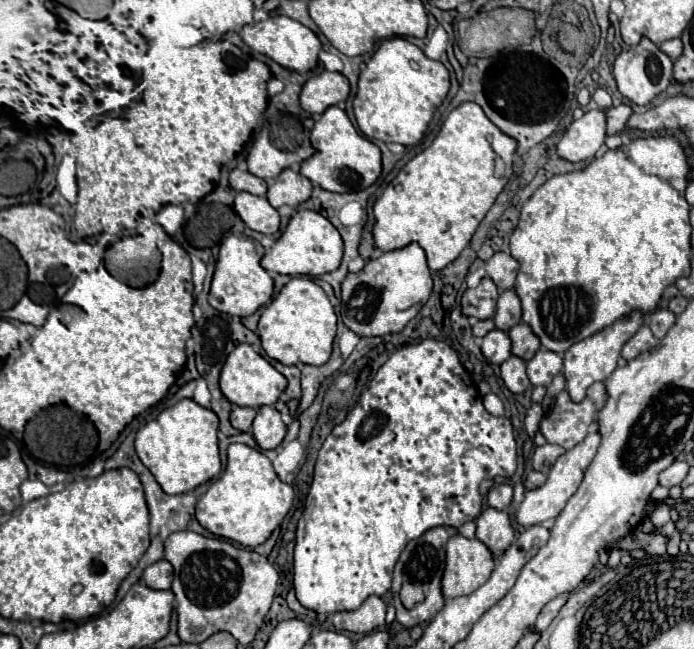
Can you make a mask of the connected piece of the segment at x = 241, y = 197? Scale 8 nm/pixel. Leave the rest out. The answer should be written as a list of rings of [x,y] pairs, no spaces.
[[[237,192],[235,210],[251,230],[257,230],[261,234],[275,234],[281,226],[279,212],[263,196]]]

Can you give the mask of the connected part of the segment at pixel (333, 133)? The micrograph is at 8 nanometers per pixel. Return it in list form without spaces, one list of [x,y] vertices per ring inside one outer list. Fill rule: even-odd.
[[[339,106],[327,108],[327,112],[323,112],[321,118],[315,122],[315,126],[311,130],[311,144],[315,146],[317,152],[301,164],[301,174],[307,176],[315,186],[321,186],[329,192],[359,192],[359,190],[369,188],[381,174],[381,150],[379,150],[379,146],[375,146],[371,140],[361,136],[355,130],[355,126],[351,124],[345,110],[341,110]]]

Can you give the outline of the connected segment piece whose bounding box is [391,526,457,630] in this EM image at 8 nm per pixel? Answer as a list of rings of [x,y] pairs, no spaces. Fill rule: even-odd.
[[[447,526],[431,528],[431,530],[427,530],[423,536],[419,536],[417,540],[411,540],[411,542],[405,546],[405,550],[401,552],[399,561],[397,561],[393,570],[391,593],[392,604],[396,609],[396,620],[403,628],[411,630],[411,628],[417,626],[417,624],[423,624],[423,622],[433,620],[435,614],[445,606],[445,598],[443,598],[443,592],[441,592],[441,572],[445,570],[445,544],[447,544],[447,540],[449,540],[455,532],[457,532],[457,530],[447,528]],[[407,578],[409,578],[409,582],[421,584],[421,586],[423,586],[423,592],[425,592],[425,600],[423,600],[421,604],[415,604],[411,610],[407,610],[399,598],[399,591],[403,580],[407,580]]]

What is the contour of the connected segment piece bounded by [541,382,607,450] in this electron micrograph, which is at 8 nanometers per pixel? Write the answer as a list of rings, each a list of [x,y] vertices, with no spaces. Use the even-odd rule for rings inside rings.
[[[595,382],[587,392],[587,400],[579,404],[571,402],[567,392],[563,390],[557,396],[555,406],[541,420],[543,436],[547,438],[549,444],[559,444],[565,450],[573,448],[587,436],[591,424],[597,420],[597,414],[605,406],[605,402],[607,402],[605,382]]]

